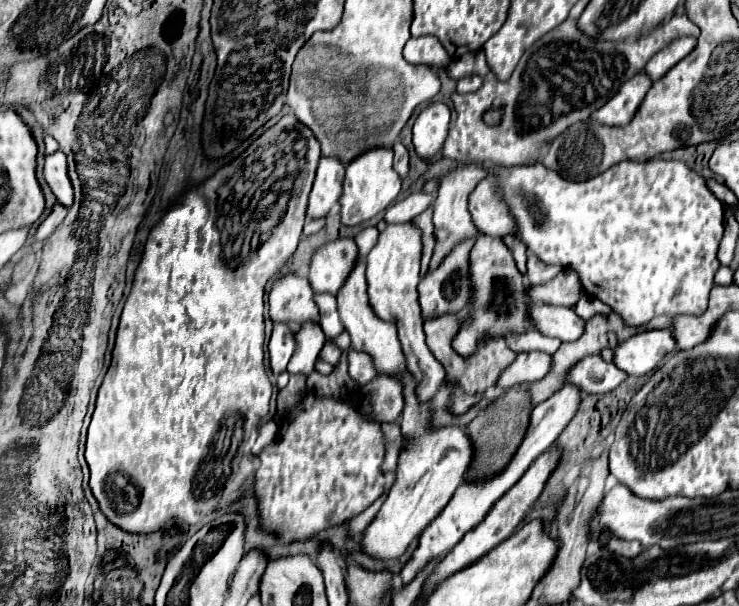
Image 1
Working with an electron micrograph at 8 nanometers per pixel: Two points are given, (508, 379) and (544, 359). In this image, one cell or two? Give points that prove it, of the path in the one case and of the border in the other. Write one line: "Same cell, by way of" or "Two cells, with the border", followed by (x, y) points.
Same cell, by way of (526, 373)

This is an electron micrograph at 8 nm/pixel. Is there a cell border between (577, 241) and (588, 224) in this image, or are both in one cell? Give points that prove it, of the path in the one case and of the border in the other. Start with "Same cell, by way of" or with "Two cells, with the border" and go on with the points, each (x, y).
Same cell, by way of (585, 234)

